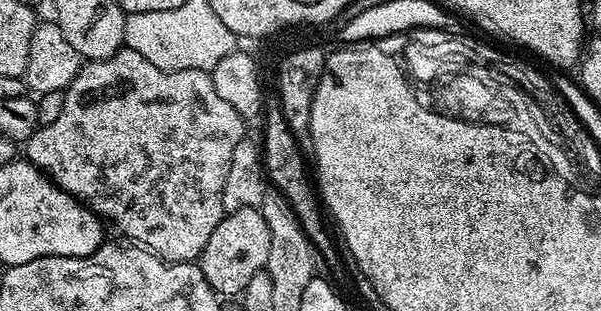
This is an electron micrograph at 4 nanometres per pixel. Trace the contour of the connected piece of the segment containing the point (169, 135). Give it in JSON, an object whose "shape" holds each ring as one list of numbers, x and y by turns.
{"shape":[[124,46,122,51,118,51,113,57,108,59,96,59,94,61,84,62,83,68,77,73,77,77,73,77,73,81,67,86,67,90,63,92,65,97,65,106,61,109,60,115,57,116,57,121,49,121,42,124,31,134,25,144,25,159,32,163,37,170,43,171,61,190,67,191,74,195,78,200,82,200,88,207,90,207,101,220,110,222,117,230,120,231,120,236,126,237,132,243,138,243,140,247,146,247,147,250,152,251,154,255,160,255,162,259,167,260,168,263,190,263,198,260,199,254,205,249,205,245,209,245,209,237,213,233,213,229,217,229,217,225,225,214,223,210,223,190,225,189,225,177,229,177,229,161,233,161,233,149,237,149,237,141,241,141,245,137,245,121,241,117,241,113,237,113,237,109,233,109,233,105,228,105,219,94,217,89,213,89,213,81,210,74,206,71,198,71,197,69,177,69,176,71,162,71,157,69,157,65,153,65,153,61,145,61,145,57,141,57,141,53,137,53,133,49]]}

